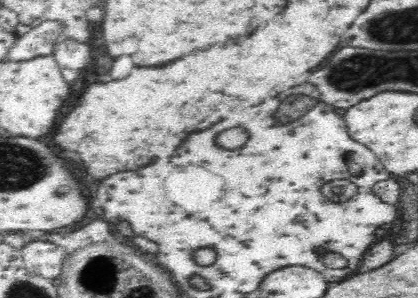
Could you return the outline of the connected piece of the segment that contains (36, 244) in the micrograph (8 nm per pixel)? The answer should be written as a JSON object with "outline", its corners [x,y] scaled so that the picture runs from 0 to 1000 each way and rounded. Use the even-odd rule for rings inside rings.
{"outline":[[[84,805],[62,815],[48,839],[65,906],[81,923],[122,940],[148,926],[160,849],[146,826]]]}

